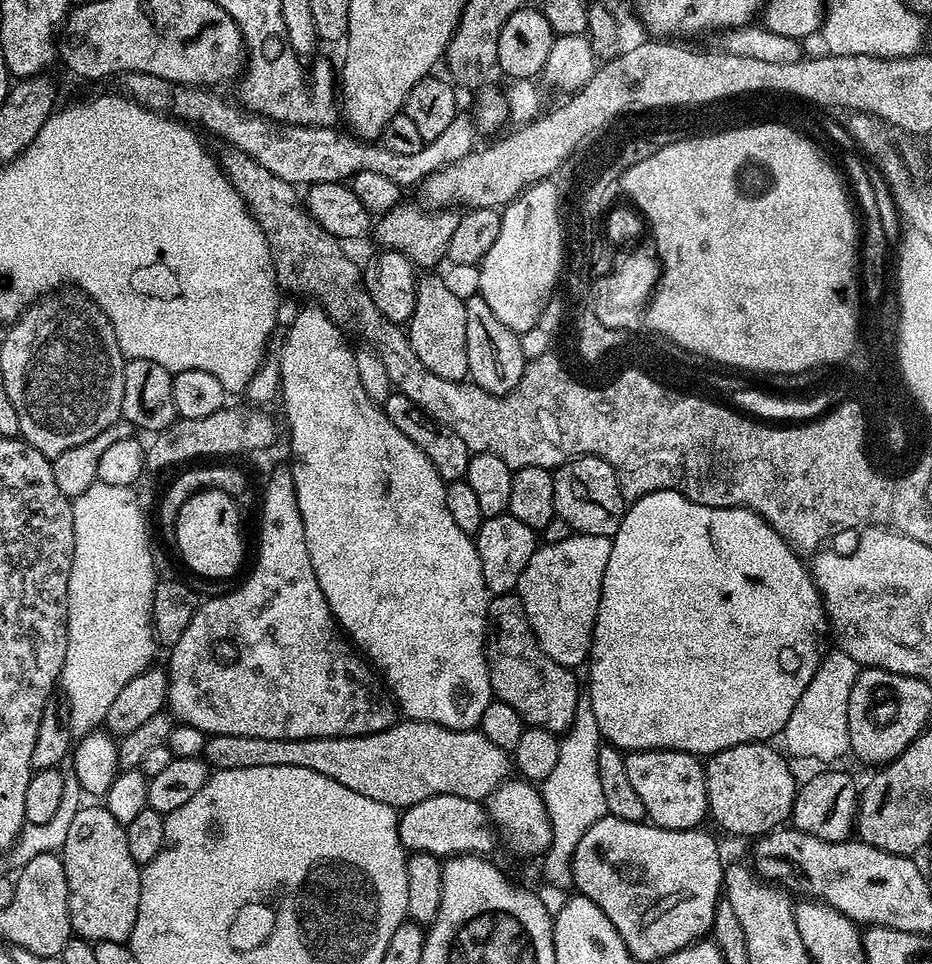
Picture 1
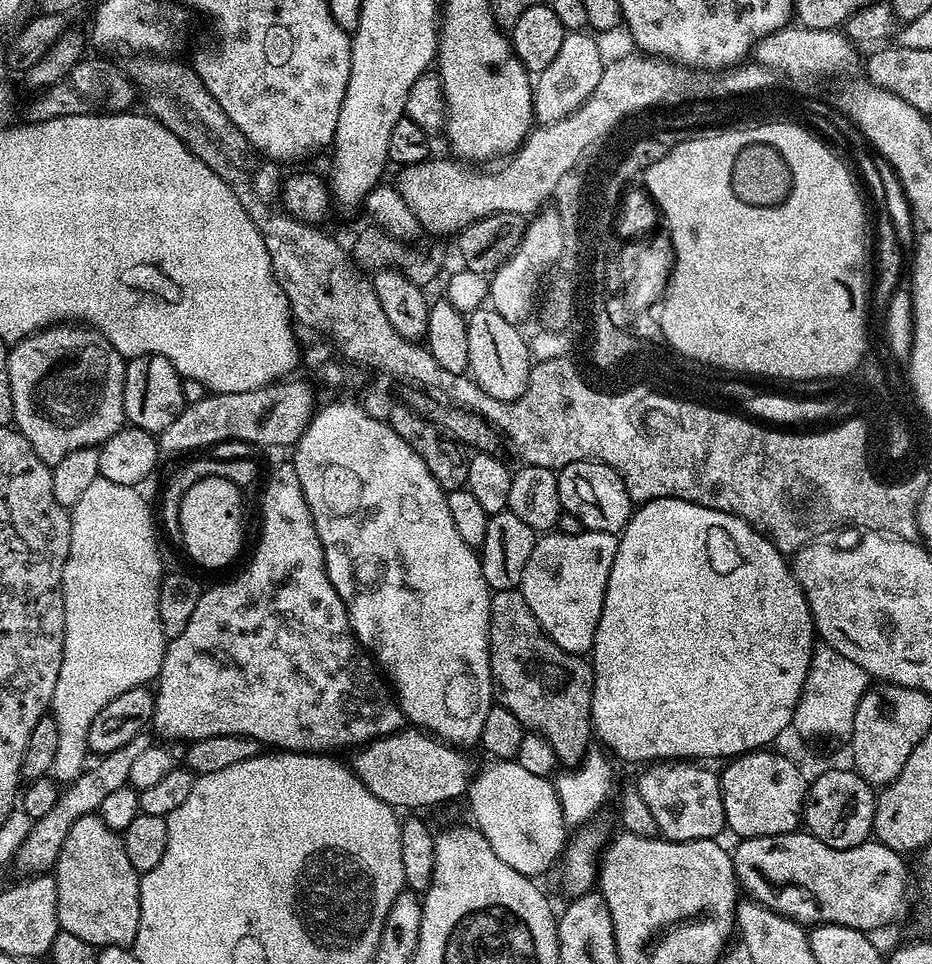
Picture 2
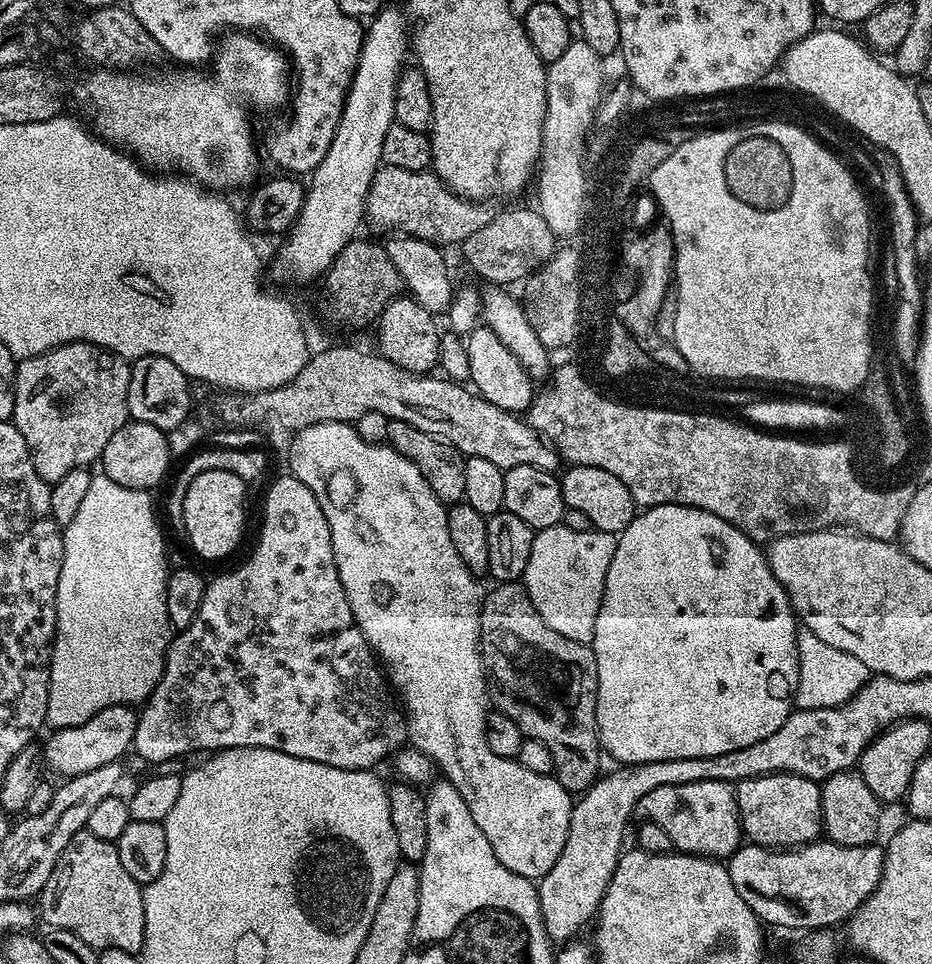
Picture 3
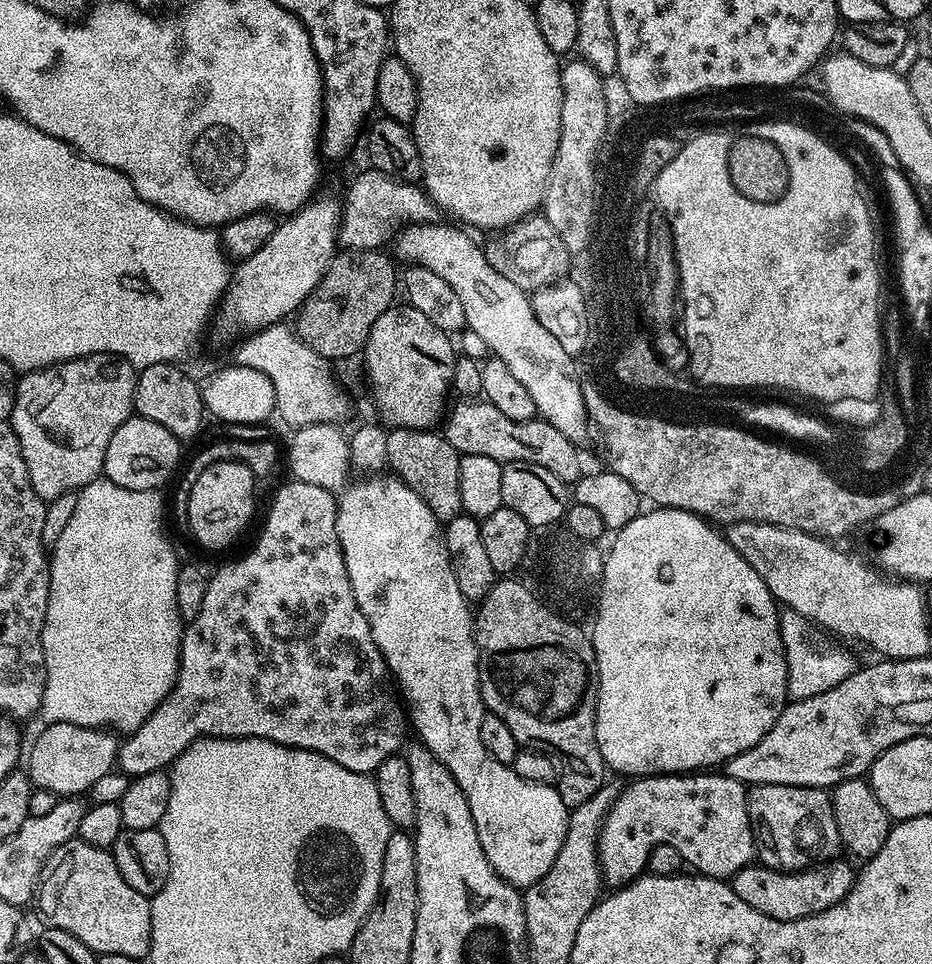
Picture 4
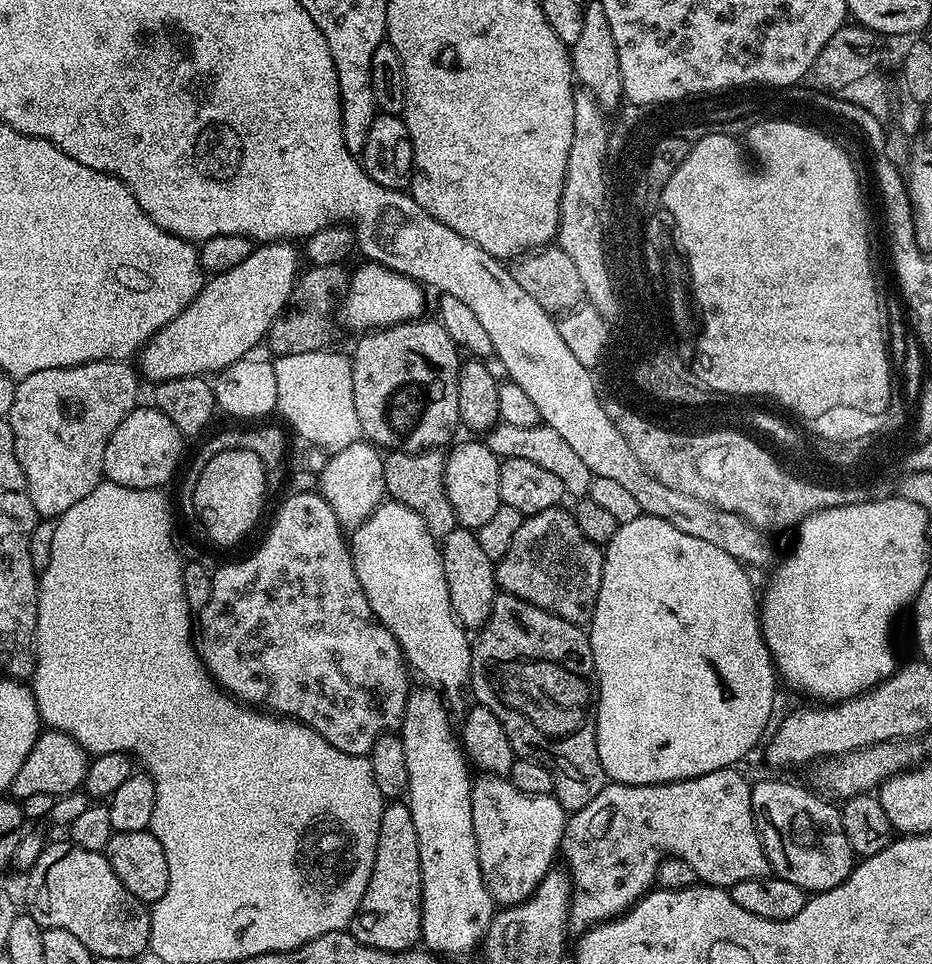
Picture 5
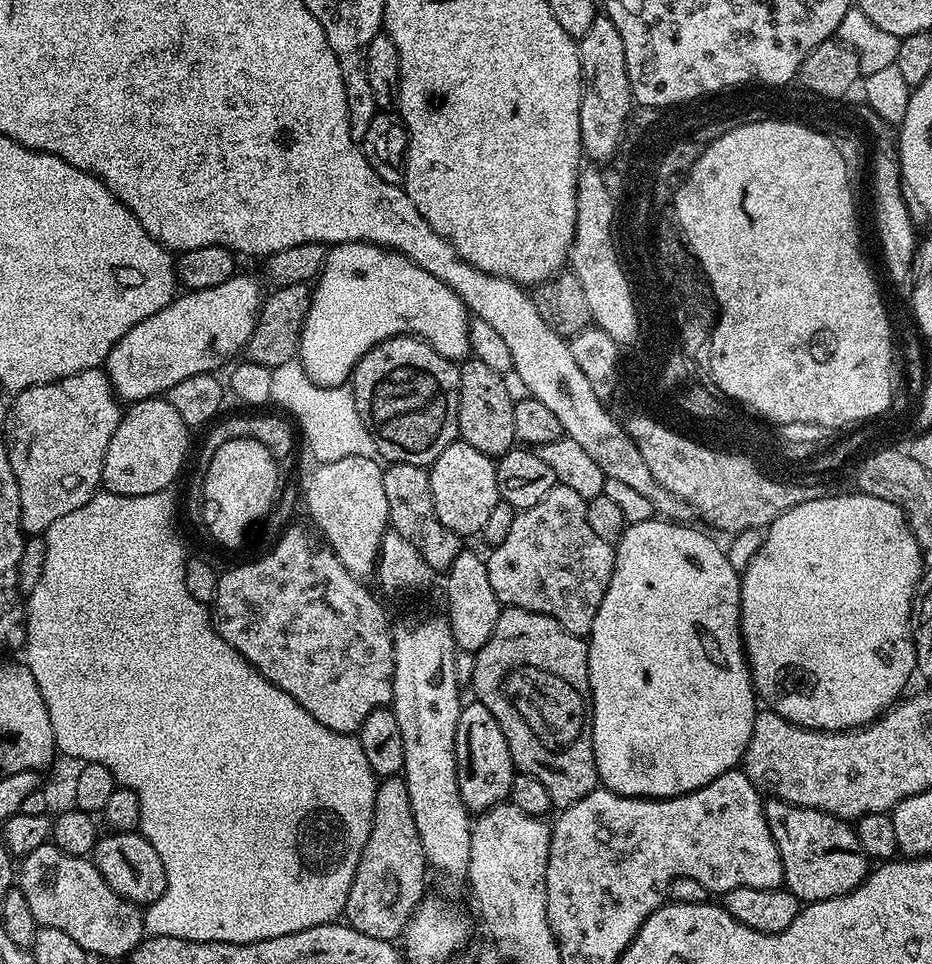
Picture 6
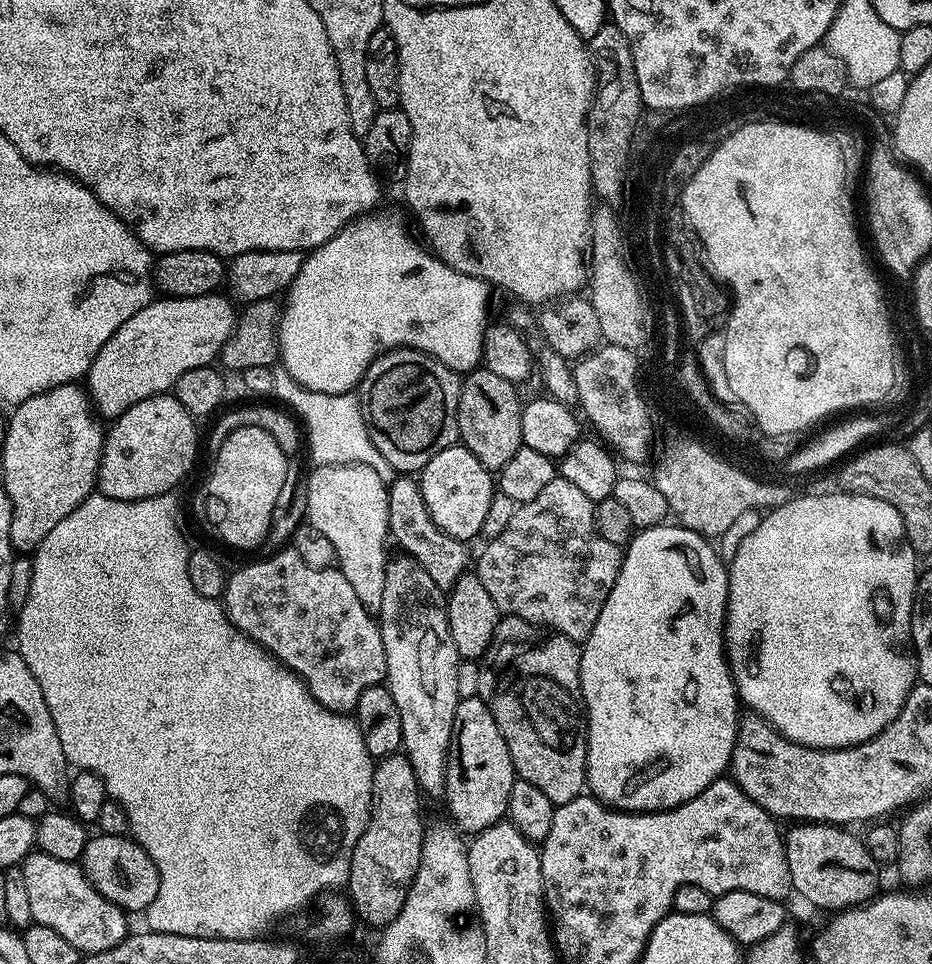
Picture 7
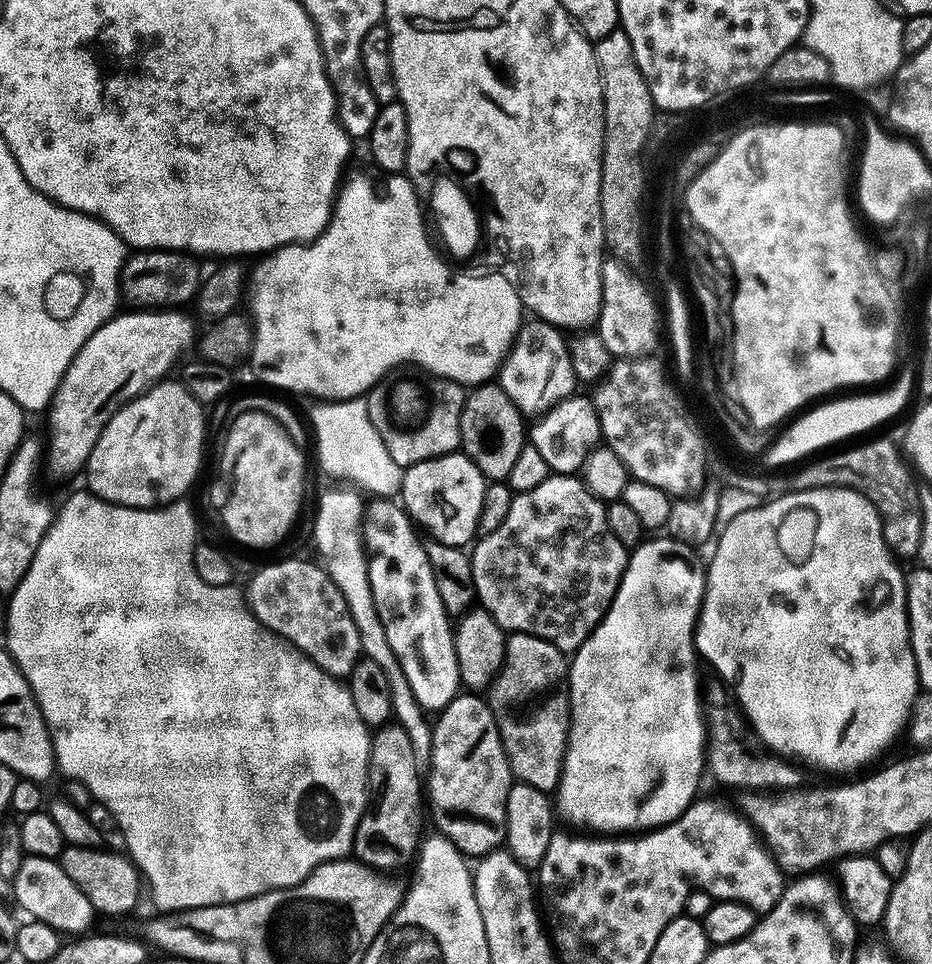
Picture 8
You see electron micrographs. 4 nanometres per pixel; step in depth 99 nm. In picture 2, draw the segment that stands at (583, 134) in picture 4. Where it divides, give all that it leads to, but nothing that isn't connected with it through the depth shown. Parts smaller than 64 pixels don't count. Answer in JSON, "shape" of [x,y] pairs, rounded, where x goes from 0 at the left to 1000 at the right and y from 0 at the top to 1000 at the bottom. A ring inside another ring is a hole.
{"shape":[[[630,32],[609,33],[594,64],[590,64],[590,68],[586,68],[586,73],[582,73],[574,80],[571,92],[571,115],[574,123],[579,127],[602,124],[620,114],[620,110],[624,110],[624,106],[633,102],[648,68],[645,57],[642,56],[638,36]]]}

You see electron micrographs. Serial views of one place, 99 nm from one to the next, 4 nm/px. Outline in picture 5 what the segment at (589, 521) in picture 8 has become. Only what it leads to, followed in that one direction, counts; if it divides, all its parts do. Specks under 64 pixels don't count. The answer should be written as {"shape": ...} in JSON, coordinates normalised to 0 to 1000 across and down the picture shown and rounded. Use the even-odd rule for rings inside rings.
{"shape":[[[595,525],[572,535],[563,535],[560,546],[556,546],[556,551],[552,554],[547,571],[543,571],[541,578],[531,582],[531,586],[532,605],[536,614],[560,620],[613,647],[634,648],[639,636],[642,612],[646,608],[648,568],[633,562],[629,554],[624,554],[617,534],[611,528],[608,531],[605,525]]]}

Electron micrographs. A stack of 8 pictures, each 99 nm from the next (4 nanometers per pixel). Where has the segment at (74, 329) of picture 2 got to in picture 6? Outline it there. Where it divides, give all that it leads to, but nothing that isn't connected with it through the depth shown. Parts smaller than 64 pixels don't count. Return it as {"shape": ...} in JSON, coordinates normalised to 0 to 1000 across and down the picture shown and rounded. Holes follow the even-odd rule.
{"shape":[[[98,382],[91,386],[85,386],[78,390],[72,390],[65,394],[59,394],[53,398],[42,398],[41,400],[32,400],[28,405],[16,408],[13,419],[13,428],[9,432],[9,474],[11,475],[11,483],[15,488],[15,496],[19,500],[19,512],[21,513],[21,547],[30,554],[46,554],[52,551],[54,546],[58,546],[58,541],[62,541],[62,537],[67,537],[70,533],[75,533],[75,529],[84,529],[84,525],[92,525],[92,521],[97,521],[97,517],[103,513],[108,505],[109,483],[114,475],[114,467],[118,454],[122,454],[122,446],[127,446],[127,438],[131,430],[131,419],[123,407],[120,405],[120,397],[116,394],[115,385],[107,382]]]}

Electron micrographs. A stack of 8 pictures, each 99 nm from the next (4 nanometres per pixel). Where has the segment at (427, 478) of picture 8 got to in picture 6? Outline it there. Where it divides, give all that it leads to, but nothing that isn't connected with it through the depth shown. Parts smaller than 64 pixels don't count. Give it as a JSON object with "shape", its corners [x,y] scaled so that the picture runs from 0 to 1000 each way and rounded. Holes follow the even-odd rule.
{"shape":[[[490,455],[459,485],[461,496],[461,512],[466,517],[466,529],[470,533],[470,541],[483,551],[491,553],[495,558],[502,558],[518,553],[521,537],[538,519],[532,499],[532,482],[529,474],[517,471],[517,467],[509,467],[500,457]]]}

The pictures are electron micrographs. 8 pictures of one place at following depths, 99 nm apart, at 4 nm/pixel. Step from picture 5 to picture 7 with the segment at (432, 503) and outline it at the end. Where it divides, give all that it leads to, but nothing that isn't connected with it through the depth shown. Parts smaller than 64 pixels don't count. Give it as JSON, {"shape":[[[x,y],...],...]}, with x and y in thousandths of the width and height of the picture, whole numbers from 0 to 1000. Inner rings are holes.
{"shape":[[[429,492],[416,502],[416,551],[420,559],[430,564],[432,572],[450,583],[453,591],[461,595],[466,608],[474,612],[484,612],[500,596],[504,589],[502,567],[499,561],[479,554],[461,537],[457,521],[453,517],[451,499],[445,493]]]}

